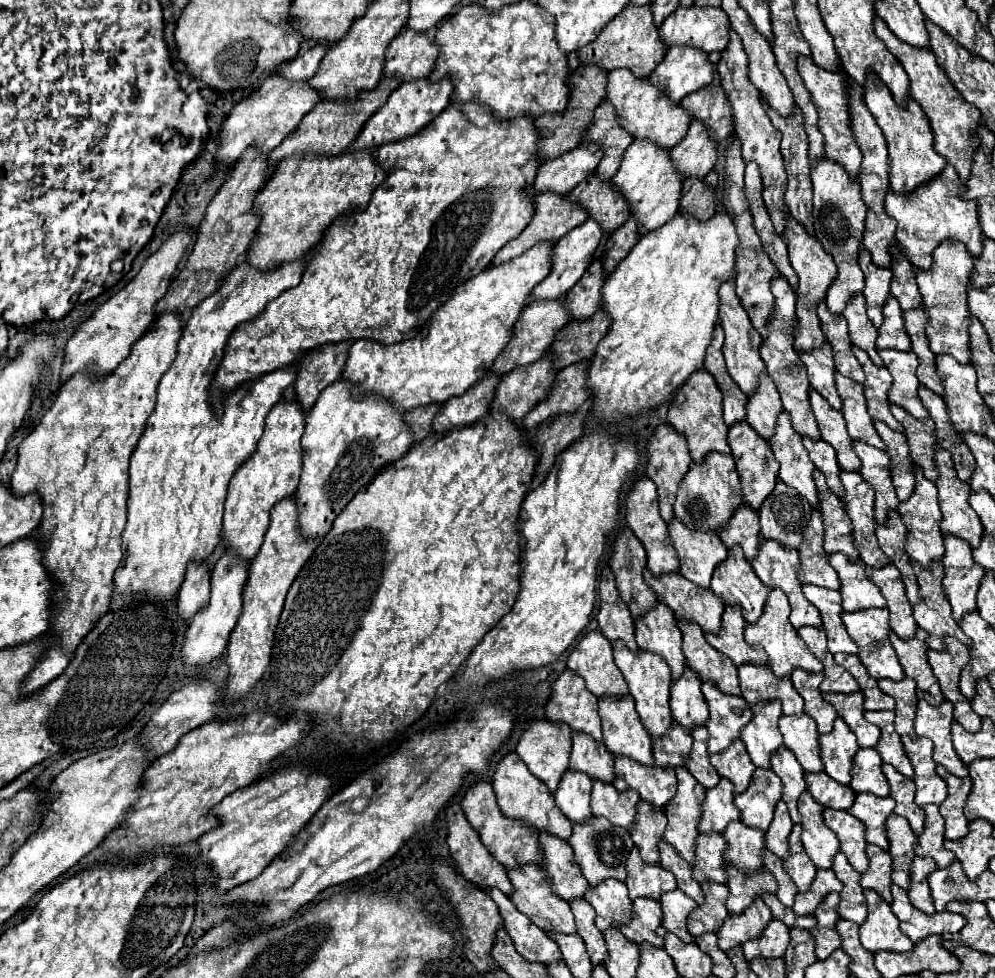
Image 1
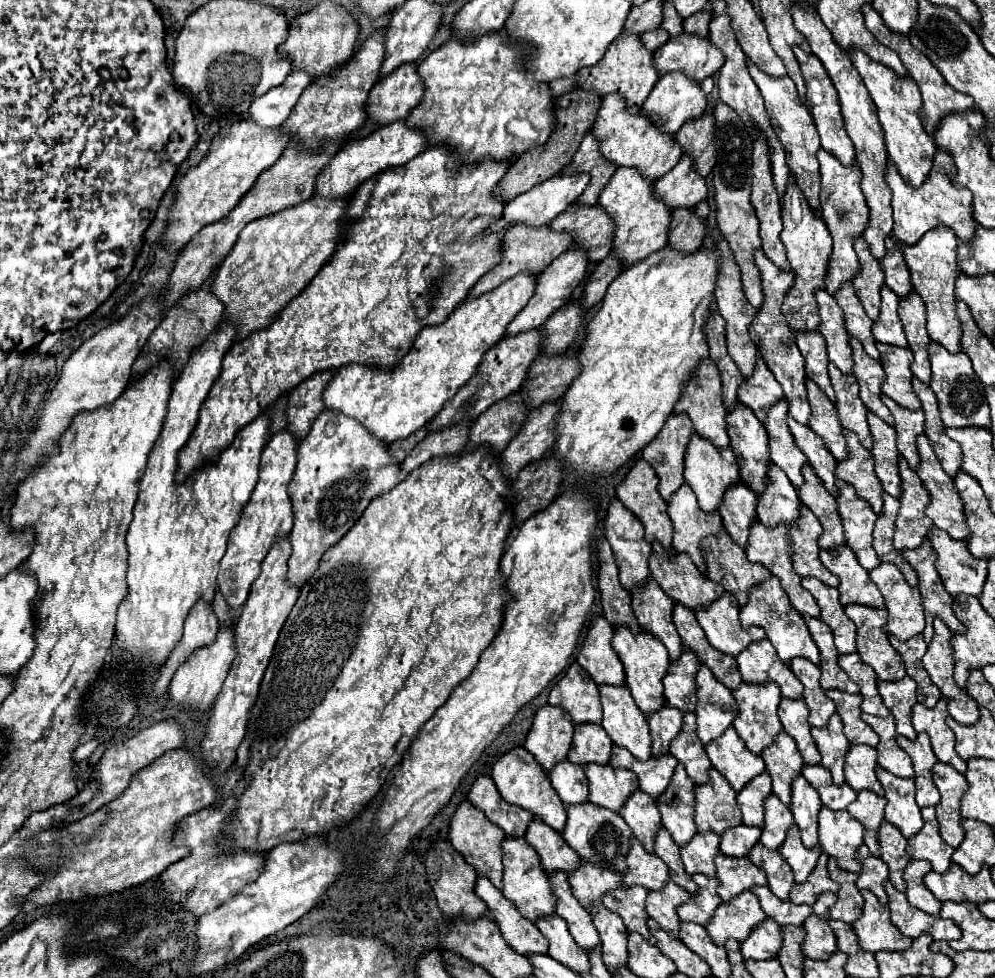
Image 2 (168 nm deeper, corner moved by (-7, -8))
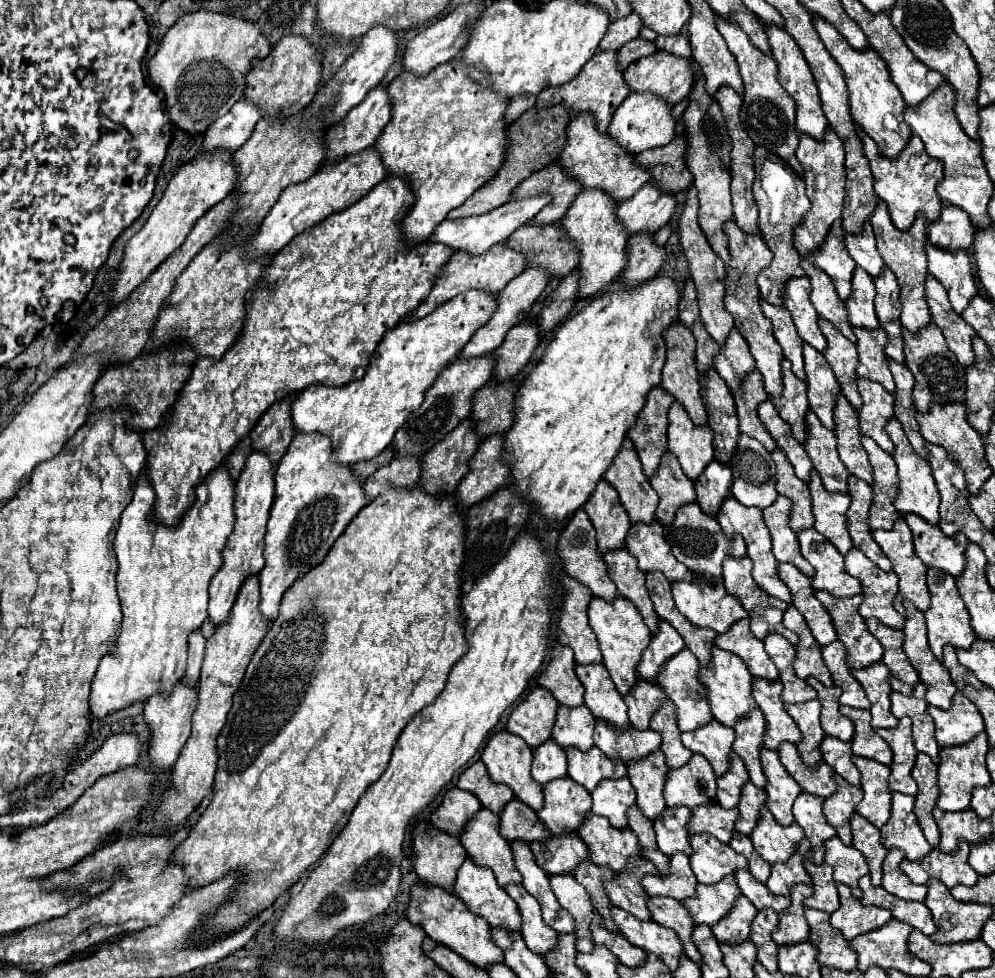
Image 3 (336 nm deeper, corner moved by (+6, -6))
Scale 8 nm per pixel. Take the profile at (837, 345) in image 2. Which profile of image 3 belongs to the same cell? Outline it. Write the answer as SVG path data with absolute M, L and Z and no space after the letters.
M807 276L791 278L789 282L785 282L785 288L783 288L783 306L791 312L797 334L821 352L825 350L827 342L823 332L817 326L817 312L813 310L813 304L809 302L809 290L811 286Z

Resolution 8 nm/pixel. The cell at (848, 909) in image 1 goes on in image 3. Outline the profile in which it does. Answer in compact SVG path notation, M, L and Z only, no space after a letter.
M809 856L803 858L803 866L813 880L813 896L805 898L803 904L829 914L835 912L839 908L839 894L833 882L833 868L829 864L815 864Z

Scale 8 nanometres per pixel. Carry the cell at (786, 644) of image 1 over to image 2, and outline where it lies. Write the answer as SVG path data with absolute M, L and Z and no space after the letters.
M772 576L768 582L750 590L750 600L742 608L740 620L742 620L742 628L746 628L746 630L752 626L764 628L768 640L772 642L772 646L776 648L776 652L784 664L790 664L790 660L794 660L794 658L806 658L806 660L814 662L816 666L820 666L820 652L804 624L804 618L792 608L790 600L788 600L786 592L780 588L780 580L776 576Z

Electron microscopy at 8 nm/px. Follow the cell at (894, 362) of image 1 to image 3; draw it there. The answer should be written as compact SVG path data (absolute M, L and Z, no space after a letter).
M853 328L857 336L857 354L859 354L859 366L857 374L869 380L875 380L883 384L887 392L895 392L895 384L887 366L887 356L883 352L887 344L887 334L885 330L865 330L865 328Z

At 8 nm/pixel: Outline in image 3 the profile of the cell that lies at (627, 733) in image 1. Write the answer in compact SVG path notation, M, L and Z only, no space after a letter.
M577 664L575 666L577 678L585 686L585 704L593 712L595 718L603 718L611 722L617 728L623 728L629 724L627 718L627 706L623 702L623 696L617 694L617 688L613 686L613 680L609 678L609 672L603 664Z

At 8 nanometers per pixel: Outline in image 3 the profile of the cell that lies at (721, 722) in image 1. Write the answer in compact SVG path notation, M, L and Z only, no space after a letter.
M685 648L683 652L671 656L661 666L661 670L657 674L659 686L663 688L663 692L667 694L667 698L675 704L677 724L679 724L679 730L683 730L683 732L695 730L697 726L703 726L705 722L713 720L711 710L709 710L709 702L705 702L705 688L697 680L697 668L699 668L699 660L693 656L693 652L689 652L689 648Z

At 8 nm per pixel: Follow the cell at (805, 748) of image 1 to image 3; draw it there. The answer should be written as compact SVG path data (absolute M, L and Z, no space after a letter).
M753 678L753 698L765 716L763 744L769 750L777 750L783 740L789 740L793 744L797 744L801 740L797 724L783 708L781 690L783 690L781 682Z

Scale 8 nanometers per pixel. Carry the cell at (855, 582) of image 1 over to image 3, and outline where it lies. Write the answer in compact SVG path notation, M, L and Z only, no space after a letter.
M813 528L799 530L797 538L801 554L815 568L815 574L811 578L811 586L815 590L825 590L837 598L861 594L861 582L845 572L843 556L827 538L823 538Z

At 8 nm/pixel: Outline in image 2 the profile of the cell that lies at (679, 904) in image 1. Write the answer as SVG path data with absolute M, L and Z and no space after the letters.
M672 880L666 884L662 892L650 892L646 900L646 912L654 918L672 938L678 938L680 920L678 920L678 906L690 902L692 896L676 886Z

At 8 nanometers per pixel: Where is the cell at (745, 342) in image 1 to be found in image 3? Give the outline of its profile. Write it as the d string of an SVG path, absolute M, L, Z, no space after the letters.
M691 184L689 190L687 190L687 198L683 202L683 212L681 212L681 218L677 222L677 232L679 232L679 242L681 242L681 248L685 252L685 258L687 258L687 264L689 264L689 272L691 272L691 278L695 282L695 288L697 288L697 302L699 302L699 314L701 314L701 320L707 328L707 332L719 342L719 346L723 346L723 342L727 340L727 334L731 332L731 328L735 326L733 324L733 316L725 310L723 306L723 296L725 296L725 284L723 284L723 274L725 274L725 264L721 262L721 258L717 258L717 254L711 250L703 230L699 228L697 224L697 210L699 210L699 202L697 202L697 190L695 186Z

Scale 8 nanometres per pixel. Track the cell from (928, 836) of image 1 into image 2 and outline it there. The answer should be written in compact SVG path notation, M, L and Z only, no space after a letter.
M922 808L922 818L924 818L924 828L908 840L908 854L910 858L922 858L932 864L934 872L946 872L946 868L952 864L950 854L954 852L952 846L948 846L940 832L938 832L938 820L936 820L936 810Z

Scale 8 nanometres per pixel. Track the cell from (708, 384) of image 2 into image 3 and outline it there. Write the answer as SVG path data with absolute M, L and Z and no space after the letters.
M675 322L663 332L665 344L667 344L667 360L663 366L661 374L661 388L667 390L669 394L675 396L685 406L685 412L695 424L707 424L707 414L705 414L705 404L701 398L701 386L699 386L699 372L695 366L695 338L687 326L681 322Z

